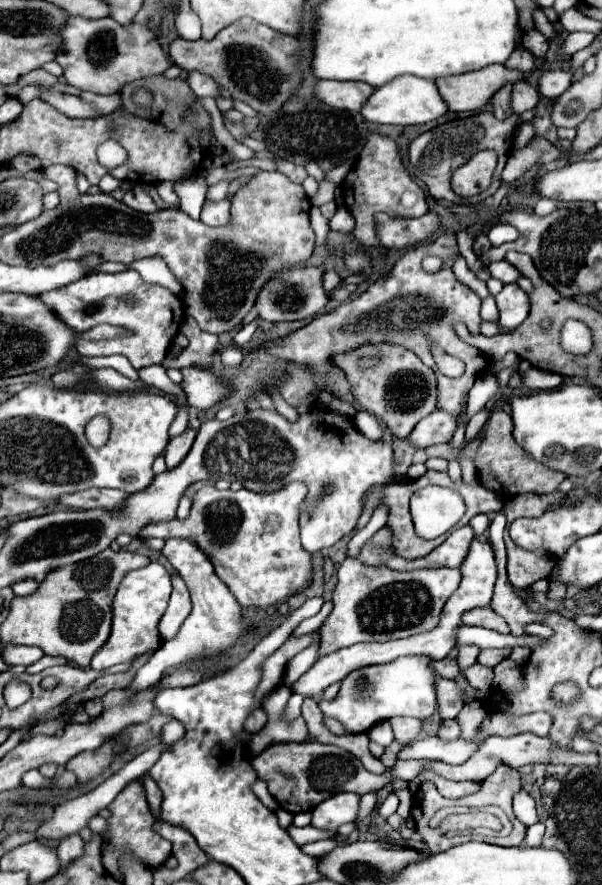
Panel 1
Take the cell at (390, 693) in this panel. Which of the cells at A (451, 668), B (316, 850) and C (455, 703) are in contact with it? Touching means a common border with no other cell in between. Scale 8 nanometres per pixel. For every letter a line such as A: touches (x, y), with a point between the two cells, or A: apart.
A: touches (432, 668)
B: apart
C: touches (435, 693)

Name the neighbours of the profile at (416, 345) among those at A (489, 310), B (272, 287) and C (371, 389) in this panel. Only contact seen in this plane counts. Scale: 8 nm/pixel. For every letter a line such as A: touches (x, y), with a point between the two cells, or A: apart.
A: touches (479, 310)
B: touches (317, 315)
C: touches (398, 345)

